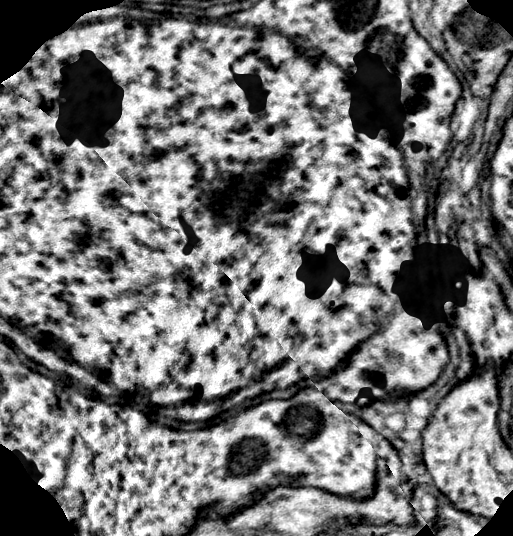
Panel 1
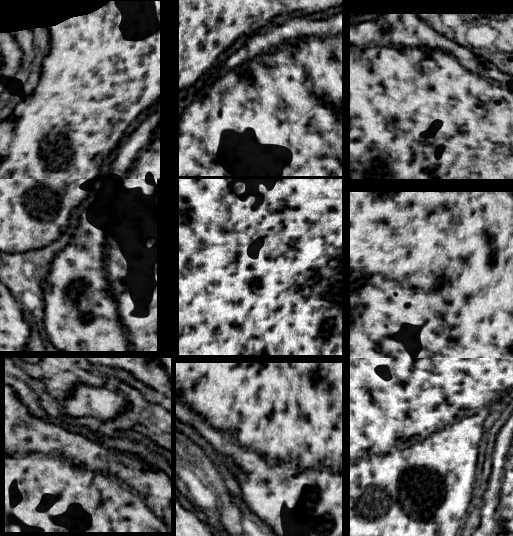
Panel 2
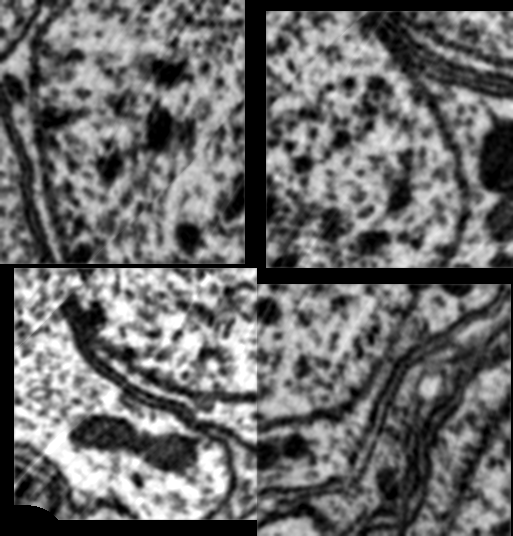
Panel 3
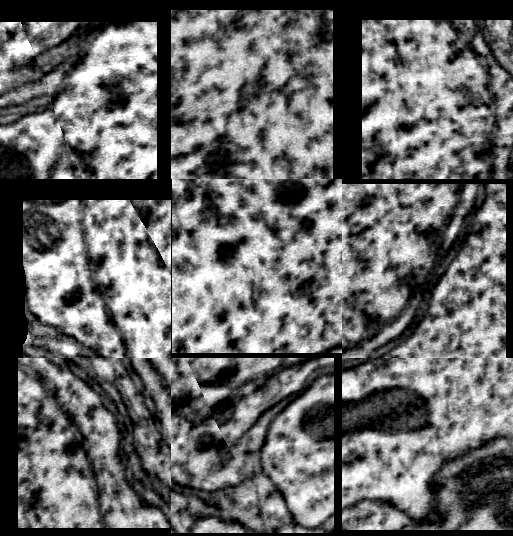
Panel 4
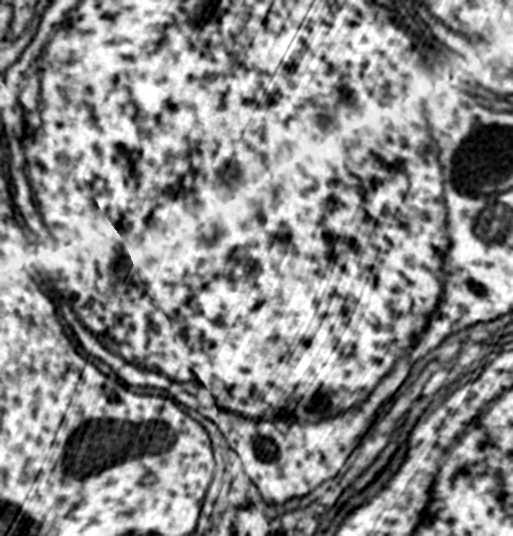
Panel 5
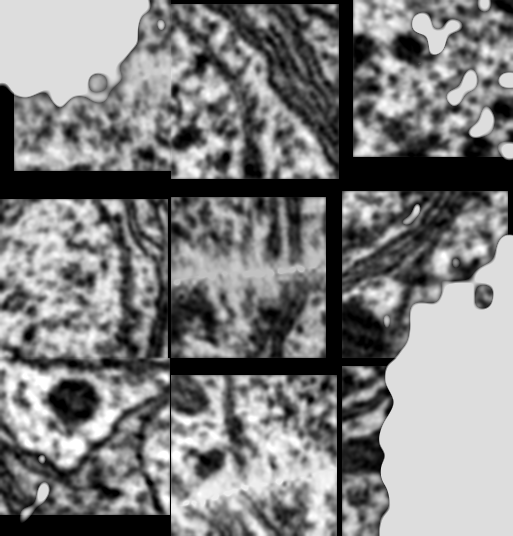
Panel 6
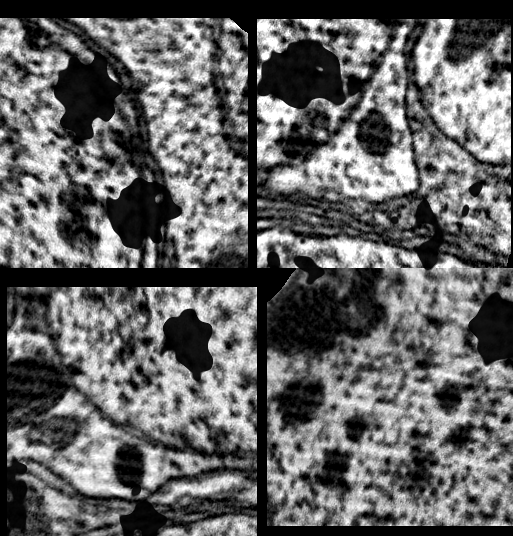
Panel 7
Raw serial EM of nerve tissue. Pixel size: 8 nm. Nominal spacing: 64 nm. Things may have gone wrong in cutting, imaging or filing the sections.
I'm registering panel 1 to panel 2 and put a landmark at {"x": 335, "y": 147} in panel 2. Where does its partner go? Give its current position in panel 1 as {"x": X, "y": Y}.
{"x": 97, "y": 273}

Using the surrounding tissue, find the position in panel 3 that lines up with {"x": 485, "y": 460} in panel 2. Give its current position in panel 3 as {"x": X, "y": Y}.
{"x": 487, "y": 80}

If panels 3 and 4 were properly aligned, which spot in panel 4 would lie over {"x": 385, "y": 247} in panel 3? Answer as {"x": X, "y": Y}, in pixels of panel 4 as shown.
{"x": 151, "y": 258}

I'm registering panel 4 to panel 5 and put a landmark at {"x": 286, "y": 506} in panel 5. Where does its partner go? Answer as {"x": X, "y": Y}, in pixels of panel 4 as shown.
{"x": 201, "y": 501}

